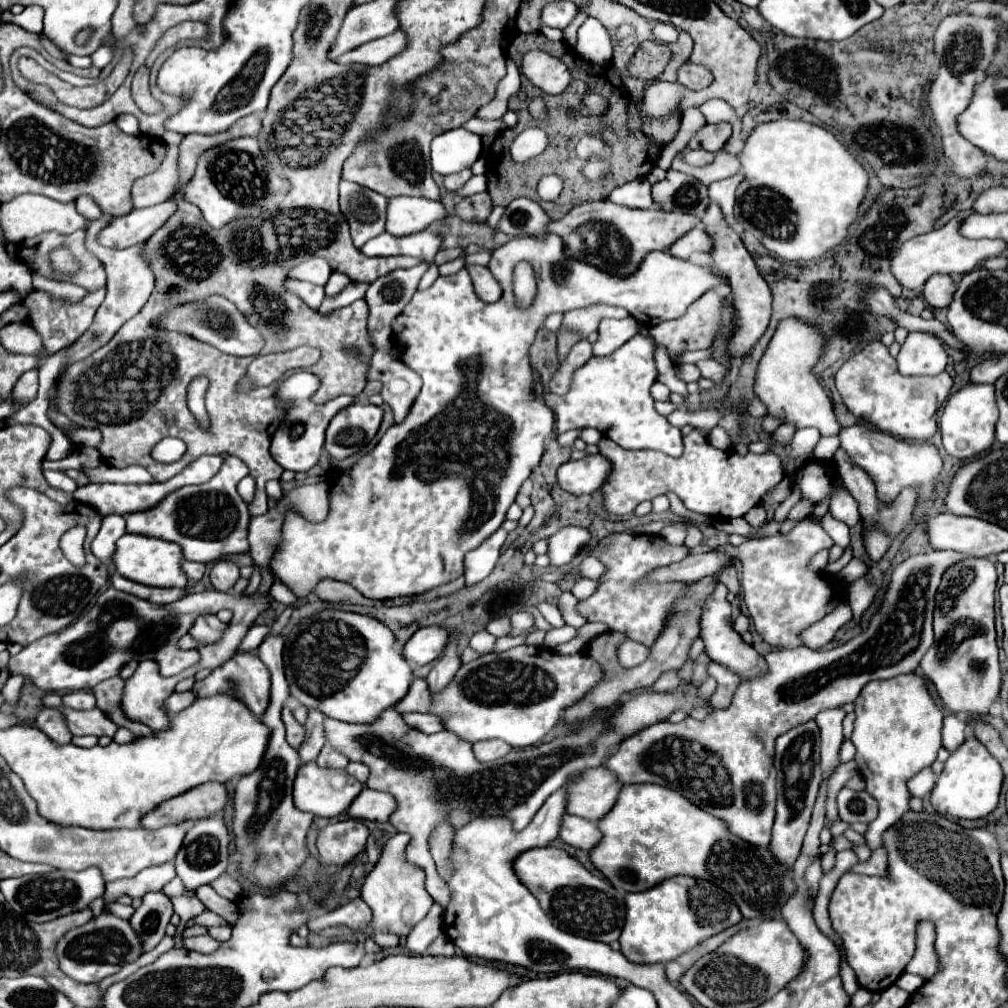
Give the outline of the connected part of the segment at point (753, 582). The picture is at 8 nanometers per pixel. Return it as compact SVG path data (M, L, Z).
M801 520L789 534L775 534L763 540L741 544L739 558L743 562L743 600L765 642L779 648L801 646L799 632L831 612L839 600L839 588L825 574L807 570L809 558L827 548L831 542L827 532L813 520Z

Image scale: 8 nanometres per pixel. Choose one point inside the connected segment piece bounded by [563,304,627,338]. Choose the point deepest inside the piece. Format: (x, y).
(586, 320)

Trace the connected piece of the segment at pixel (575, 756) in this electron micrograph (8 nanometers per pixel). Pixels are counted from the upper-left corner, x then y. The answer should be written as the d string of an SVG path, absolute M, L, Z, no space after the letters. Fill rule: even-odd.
M691 686L689 692L641 692L629 702L625 702L611 716L611 732L599 736L601 724L585 724L575 732L569 732L561 738L555 738L539 748L523 748L513 750L509 756L481 764L473 756L473 744L459 740L453 732L437 732L423 734L415 728L409 728L403 716L389 708L381 714L375 724L345 724L339 720L325 720L325 738L331 748L347 756L351 762L363 762L369 766L371 774L367 786L371 790L389 792L397 800L397 810L391 816L391 824L397 832L405 832L411 836L409 846L405 850L405 858L411 864L417 864L425 870L425 888L427 892L445 908L449 902L449 890L443 882L439 882L439 874L435 870L435 862L429 854L429 834L431 830L447 820L457 830L467 824L473 816L507 816L513 820L515 830L523 830L537 810L543 806L549 794L563 786L569 774L579 772L583 768L595 768L603 764L607 750L635 732L667 720L667 716L675 710L691 712L695 706L703 706L707 700L697 696L697 688Z

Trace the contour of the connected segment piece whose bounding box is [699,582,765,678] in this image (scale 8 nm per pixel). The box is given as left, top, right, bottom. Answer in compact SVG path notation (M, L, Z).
M717 582L715 584L715 590L703 600L701 604L701 616L699 616L699 638L705 642L705 654L727 666L729 670L737 672L741 678L751 678L751 676L759 676L765 672L765 660L763 656L759 656L753 646L745 644L743 638L733 630L733 620L731 620L731 614L733 614L733 606L731 602L727 600L727 586L723 582Z

